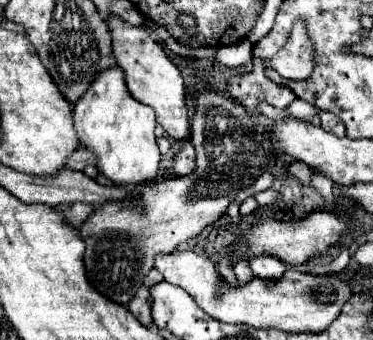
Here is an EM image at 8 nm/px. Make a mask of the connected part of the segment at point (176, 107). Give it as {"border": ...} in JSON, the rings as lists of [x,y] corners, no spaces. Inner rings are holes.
{"border":[[[109,17],[109,29],[113,35],[113,49],[115,49],[117,65],[127,75],[129,93],[137,101],[147,103],[149,107],[155,109],[157,123],[165,129],[165,133],[171,139],[175,139],[175,141],[189,139],[191,137],[189,113],[187,113],[187,105],[185,105],[185,85],[183,85],[183,77],[181,77],[179,69],[165,55],[163,47],[151,37],[149,29],[133,27],[119,17]]]}

